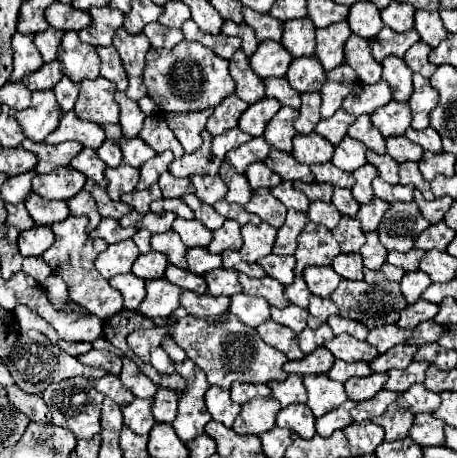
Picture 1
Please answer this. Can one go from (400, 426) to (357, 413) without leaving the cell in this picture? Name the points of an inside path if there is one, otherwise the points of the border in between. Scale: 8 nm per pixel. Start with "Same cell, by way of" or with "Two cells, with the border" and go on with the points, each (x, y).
Two cells, with the border (372, 421), (374, 418), (382, 416), (382, 414), (386, 412), (386, 410), (393, 403), (396, 403)

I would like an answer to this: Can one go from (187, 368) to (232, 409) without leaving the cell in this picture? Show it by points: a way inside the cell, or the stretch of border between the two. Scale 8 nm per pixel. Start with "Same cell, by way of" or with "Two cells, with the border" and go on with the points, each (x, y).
Two cells, with the border (211, 385), (210, 388), (208, 388), (208, 391), (206, 392), (205, 403), (208, 412), (210, 412), (210, 414), (212, 415), (213, 421)

